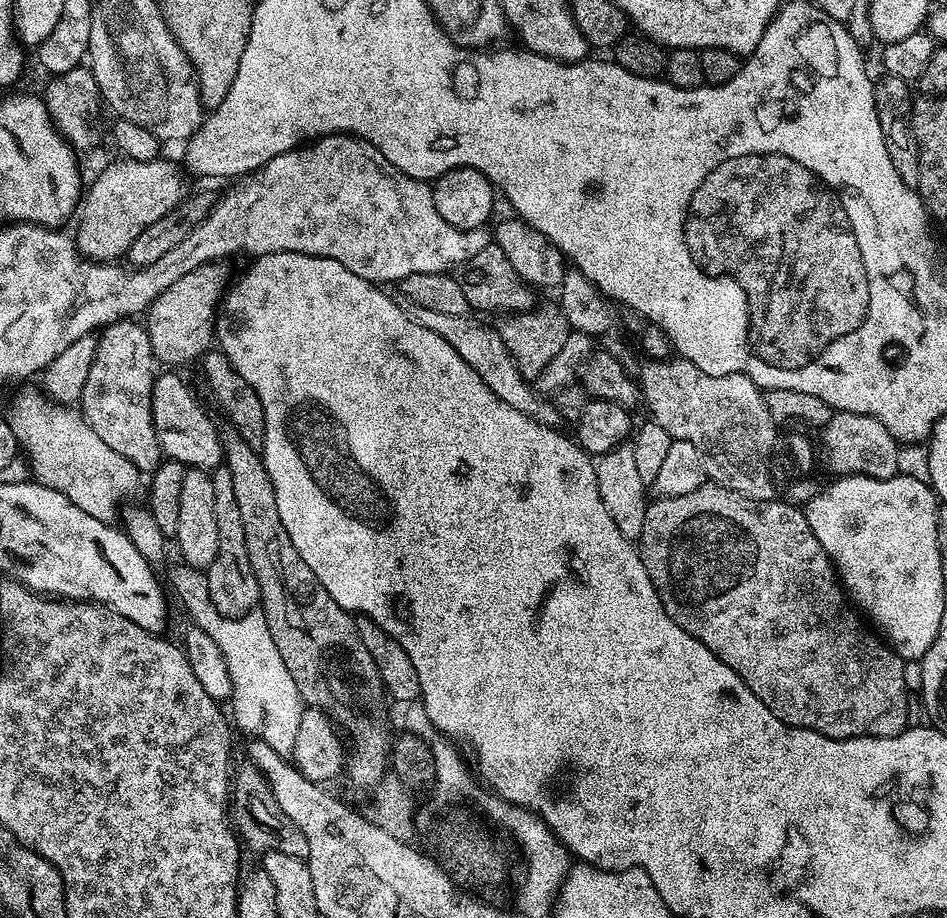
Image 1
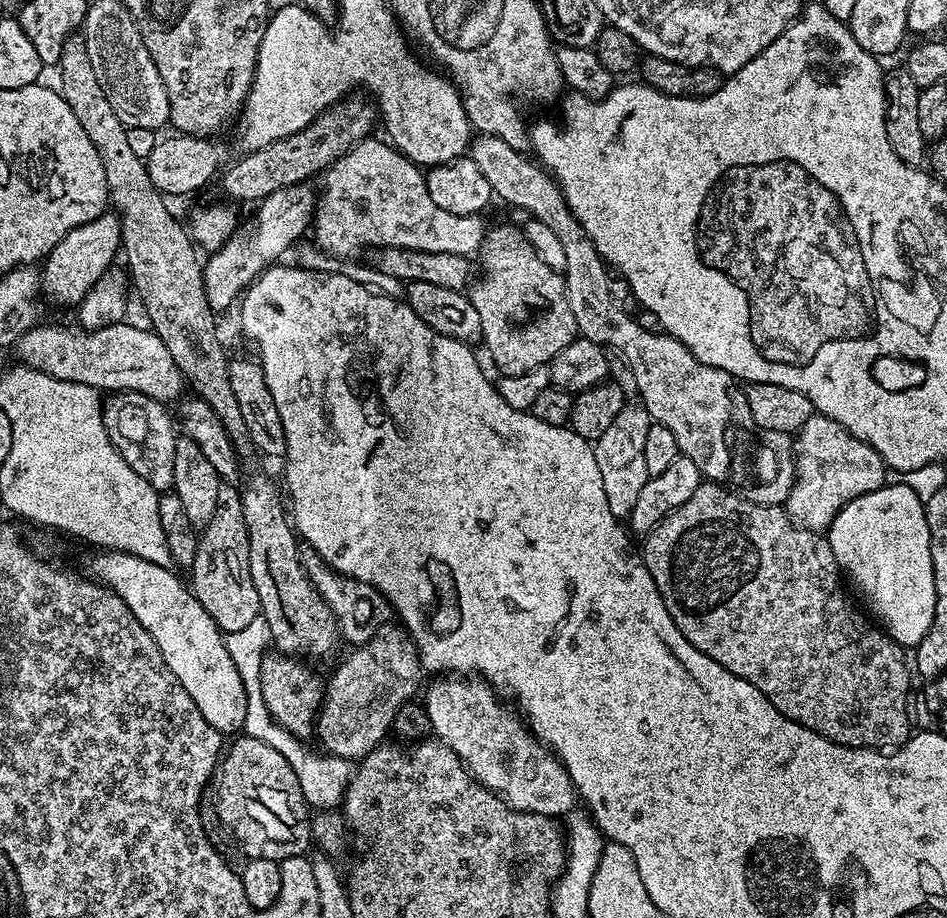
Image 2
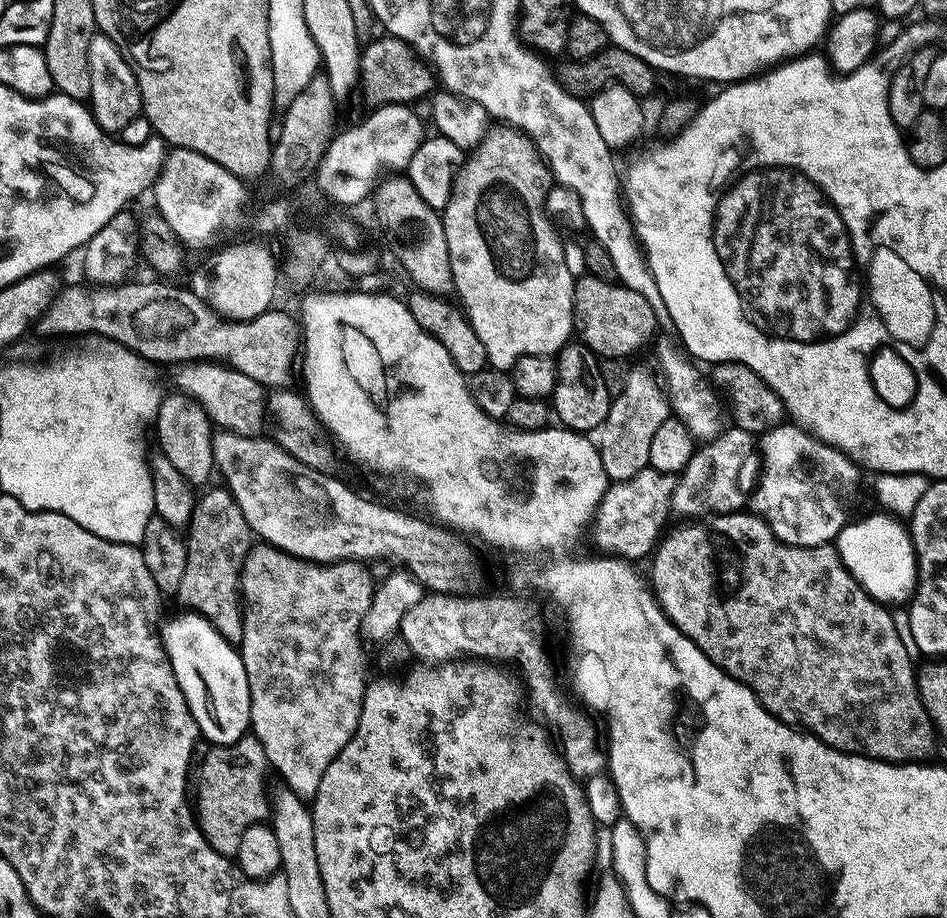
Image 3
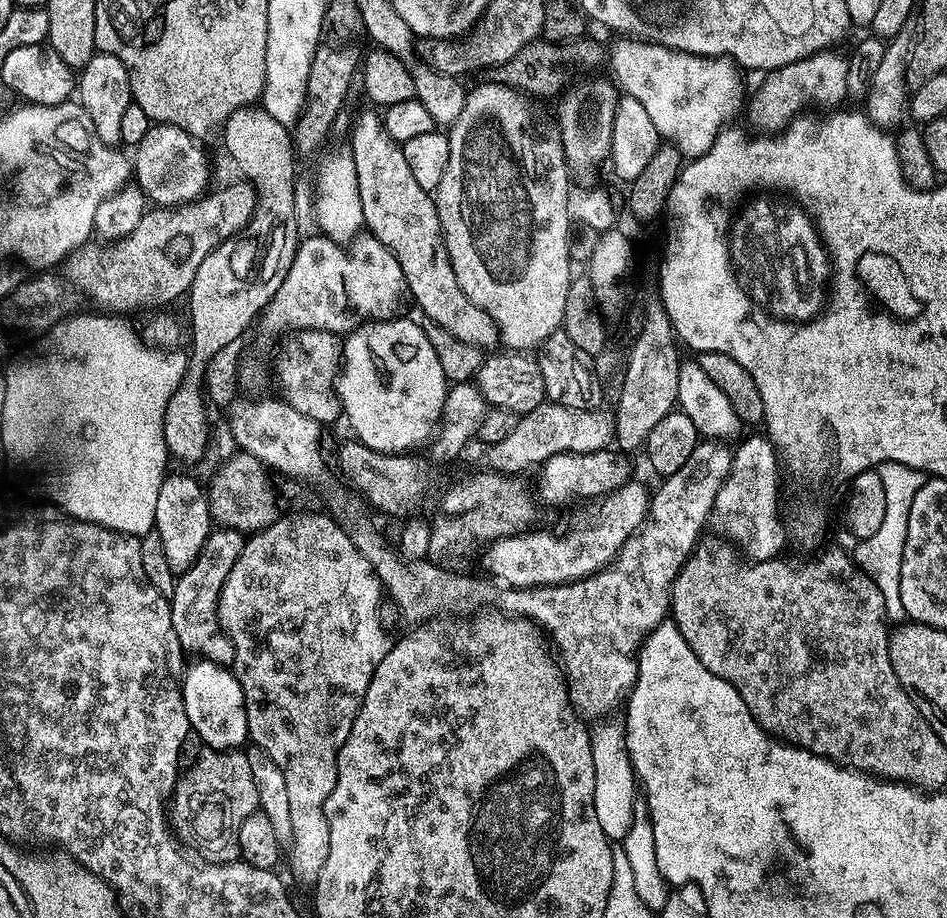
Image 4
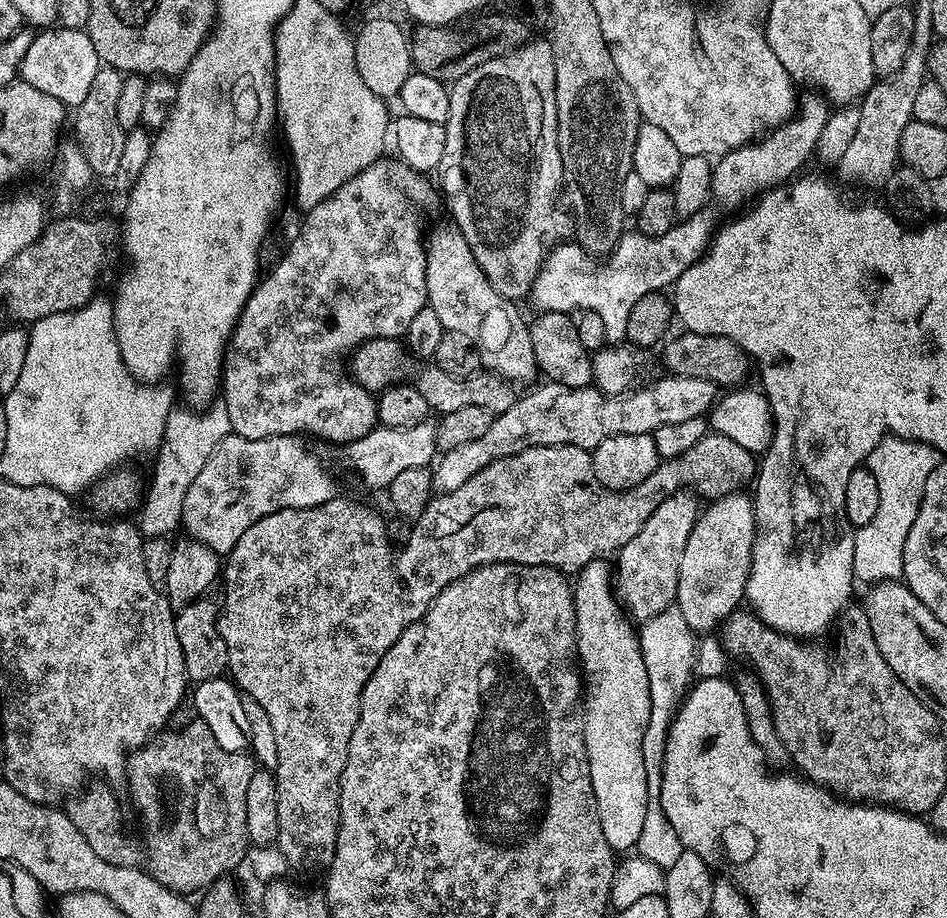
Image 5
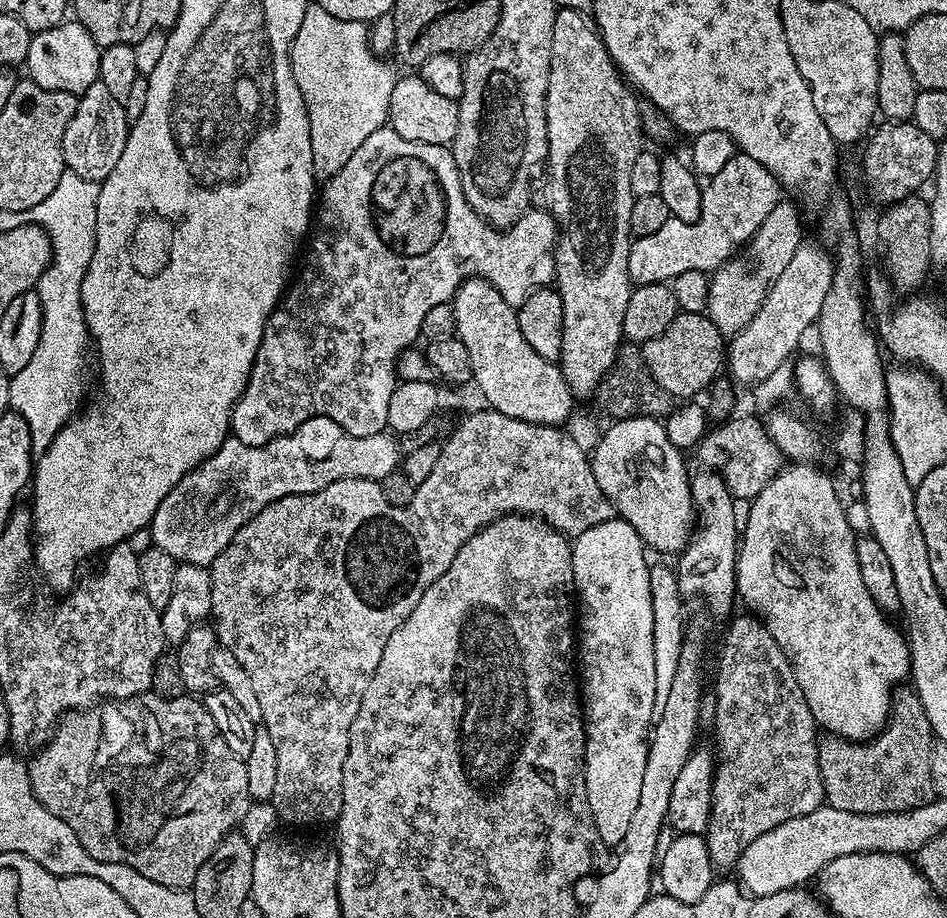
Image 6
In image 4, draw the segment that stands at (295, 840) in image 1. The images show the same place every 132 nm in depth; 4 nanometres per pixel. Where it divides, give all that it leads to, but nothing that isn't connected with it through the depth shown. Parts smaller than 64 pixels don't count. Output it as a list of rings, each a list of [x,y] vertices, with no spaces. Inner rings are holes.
[[[204,750],[187,768],[188,765],[177,779],[176,788],[170,797],[170,823],[176,835],[189,849],[195,850],[203,859],[211,860],[213,864],[239,860],[238,830],[242,830],[242,822],[258,808],[258,790],[254,786],[254,773],[250,770],[247,751]]]

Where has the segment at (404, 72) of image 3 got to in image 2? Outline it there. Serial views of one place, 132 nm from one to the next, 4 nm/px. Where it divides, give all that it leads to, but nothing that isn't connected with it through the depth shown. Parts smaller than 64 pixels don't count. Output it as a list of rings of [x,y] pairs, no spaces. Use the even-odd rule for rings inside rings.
[[[345,98],[339,104],[332,105],[311,120],[300,132],[290,134],[256,152],[241,155],[241,160],[229,168],[227,165],[222,172],[224,192],[229,196],[227,199],[232,202],[259,202],[280,187],[294,187],[295,184],[305,183],[310,178],[307,176],[319,177],[338,157],[348,152],[349,148],[369,139],[373,135],[372,112],[364,108],[362,101],[352,99]]]

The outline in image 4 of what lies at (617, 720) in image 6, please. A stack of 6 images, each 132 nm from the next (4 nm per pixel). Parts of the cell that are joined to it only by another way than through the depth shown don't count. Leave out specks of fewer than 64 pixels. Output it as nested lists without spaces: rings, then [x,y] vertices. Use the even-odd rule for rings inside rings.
[[[600,722],[597,728],[591,729],[590,735],[592,737],[592,753],[594,754],[594,810],[598,813],[598,823],[602,826],[602,830],[608,835],[609,840],[613,842],[623,841],[624,835],[630,830],[632,825],[632,815],[634,814],[634,806],[638,803],[638,781],[636,779],[636,771],[632,768],[630,762],[630,754],[626,750],[626,738],[624,737],[623,723],[616,722],[616,724],[602,724],[606,722]]]

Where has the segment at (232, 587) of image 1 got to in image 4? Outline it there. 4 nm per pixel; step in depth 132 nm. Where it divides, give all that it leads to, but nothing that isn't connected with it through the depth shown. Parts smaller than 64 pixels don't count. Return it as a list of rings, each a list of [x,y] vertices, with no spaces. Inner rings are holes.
[[[213,527],[193,564],[177,575],[170,597],[170,618],[174,622],[174,634],[178,634],[181,648],[225,666],[231,665],[234,646],[220,627],[220,595],[230,570],[234,570],[234,562],[238,562],[238,554],[242,554],[244,542],[245,537],[236,528]]]

